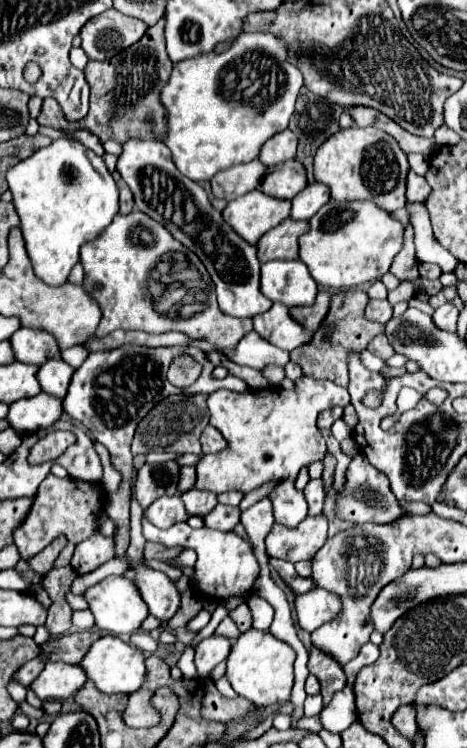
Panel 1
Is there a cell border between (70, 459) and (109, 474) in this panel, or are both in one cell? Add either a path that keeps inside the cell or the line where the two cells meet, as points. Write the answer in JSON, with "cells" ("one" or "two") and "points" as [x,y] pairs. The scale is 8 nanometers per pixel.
{"cells":"two","points":[[94,441],[95,451],[97,452],[97,455],[99,455],[103,467],[103,478],[101,483]]}

